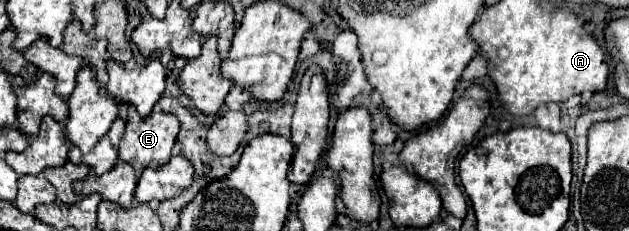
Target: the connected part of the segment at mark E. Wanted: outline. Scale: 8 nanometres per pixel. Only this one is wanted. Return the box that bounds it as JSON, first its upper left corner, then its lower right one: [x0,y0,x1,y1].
[118,107,180,171]

